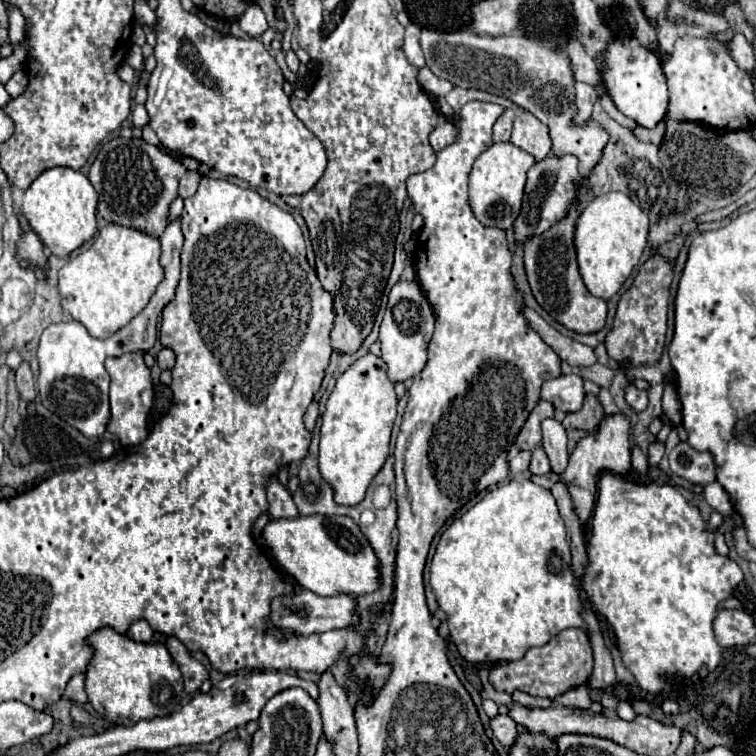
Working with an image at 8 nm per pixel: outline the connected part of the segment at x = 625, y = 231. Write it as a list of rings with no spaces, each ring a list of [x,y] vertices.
[[[608,192],[586,204],[578,218],[574,234],[578,266],[586,288],[594,296],[610,300],[622,288],[622,284],[638,264],[646,246],[646,238],[648,216],[626,194]]]

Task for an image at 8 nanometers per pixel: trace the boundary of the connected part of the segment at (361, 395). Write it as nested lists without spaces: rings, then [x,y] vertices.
[[[374,354],[356,360],[336,382],[320,428],[320,474],[332,486],[338,506],[356,506],[388,458],[390,432],[396,420],[394,382],[386,376],[386,364]]]

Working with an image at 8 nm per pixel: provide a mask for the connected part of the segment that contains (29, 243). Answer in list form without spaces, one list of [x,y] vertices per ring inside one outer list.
[[[32,230],[22,232],[22,238],[18,242],[18,254],[20,254],[22,262],[26,262],[30,266],[36,266],[36,268],[46,268],[44,246],[42,246],[40,238]]]

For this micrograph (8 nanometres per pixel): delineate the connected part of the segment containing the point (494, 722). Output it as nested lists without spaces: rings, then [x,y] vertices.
[[[498,714],[490,720],[490,726],[492,726],[492,732],[494,736],[506,746],[506,748],[512,748],[512,744],[516,742],[516,736],[518,736],[518,730],[516,730],[516,723],[508,716]]]

